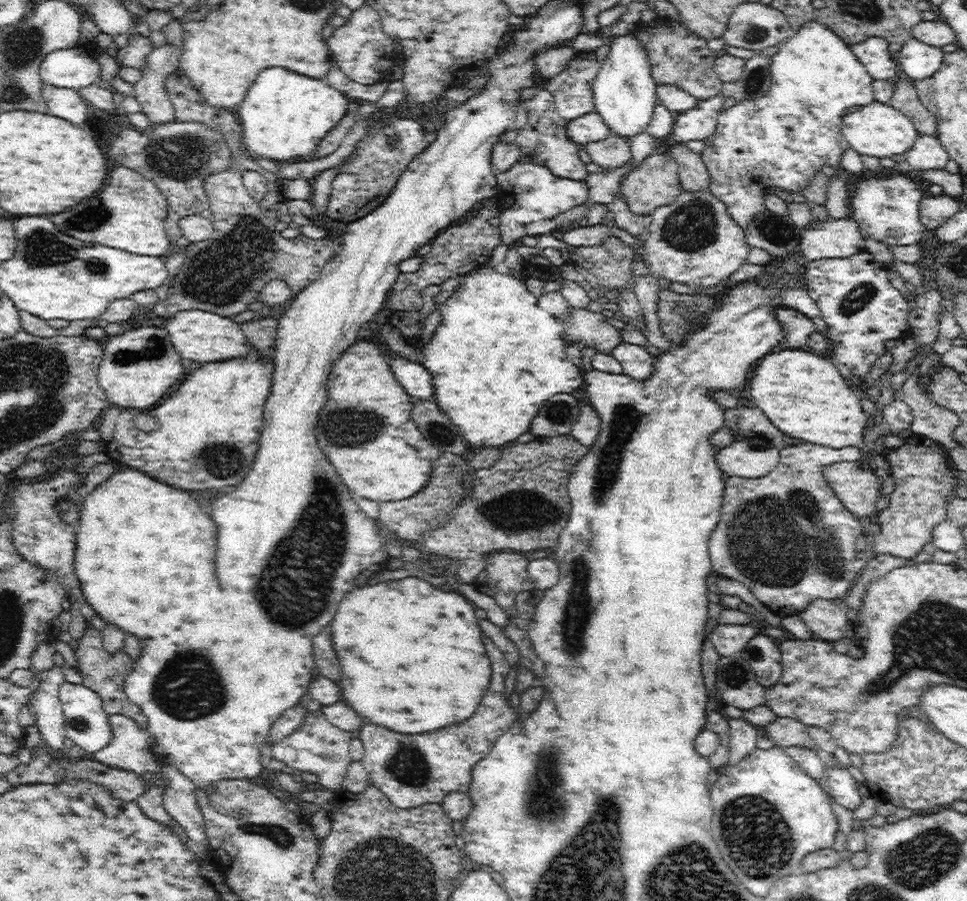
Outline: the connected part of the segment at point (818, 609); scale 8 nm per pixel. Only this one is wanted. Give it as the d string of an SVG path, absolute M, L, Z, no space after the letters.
M812 600L799 616L813 632L815 638L833 642L841 639L851 623L838 600Z

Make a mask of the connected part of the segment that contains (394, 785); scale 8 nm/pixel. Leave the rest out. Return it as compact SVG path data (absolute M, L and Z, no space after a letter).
M484 638L484 646L492 662L492 682L478 710L466 722L426 734L402 734L368 722L361 724L359 738L364 748L361 763L372 785L380 789L394 806L408 809L426 803L442 804L448 794L468 793L472 767L490 752L499 736L520 721L521 712L509 709L504 695L504 678L511 668L510 663L490 638Z

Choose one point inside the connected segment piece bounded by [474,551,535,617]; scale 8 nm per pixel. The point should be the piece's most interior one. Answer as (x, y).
(505, 574)

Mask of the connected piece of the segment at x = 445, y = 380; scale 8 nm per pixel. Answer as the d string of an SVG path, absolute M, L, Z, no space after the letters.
M480 266L478 269L467 272L463 276L461 283L456 287L456 290L449 296L449 299L439 304L442 321L421 352L424 352L424 366L426 366L426 370L434 376L434 386L436 388L434 388L433 400L436 402L436 406L440 407L440 411L446 414L448 419L458 427L464 444L469 443L472 446L480 446L480 448L502 448L505 444L516 441L519 436L529 432L532 419L536 416L538 408L543 405L545 400L552 398L554 394L560 394L560 392L574 392L582 384L584 380L582 369L568 360L566 355L568 341L562 334L563 322L556 320L551 314L543 312L537 302L538 296L526 289L521 275L517 277L512 275L512 273L496 272L492 268Z

